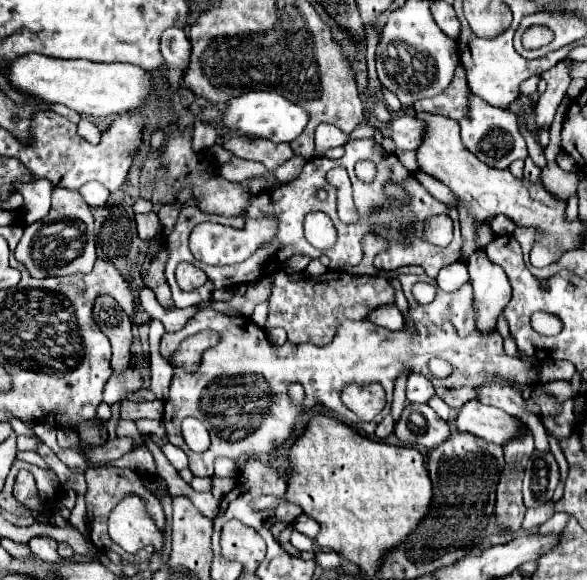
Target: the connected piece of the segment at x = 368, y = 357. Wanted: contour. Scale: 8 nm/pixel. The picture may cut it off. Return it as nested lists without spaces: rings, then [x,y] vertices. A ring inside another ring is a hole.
[[[404,274],[398,276],[398,280],[410,306],[408,318],[404,320],[404,328],[398,332],[376,328],[368,320],[344,320],[340,322],[336,336],[328,346],[292,342],[276,346],[268,340],[266,332],[250,318],[230,316],[206,308],[200,310],[184,330],[164,334],[160,342],[160,354],[164,358],[170,358],[184,338],[198,334],[206,328],[222,334],[222,340],[214,348],[208,348],[204,352],[200,370],[196,374],[188,374],[182,368],[174,368],[169,396],[164,402],[162,422],[166,428],[166,438],[170,444],[180,446],[188,454],[190,472],[194,476],[212,476],[214,460],[218,456],[228,456],[232,460],[264,456],[270,454],[274,448],[282,446],[292,436],[292,426],[300,416],[300,406],[294,406],[288,396],[288,386],[294,382],[302,384],[304,388],[304,410],[310,410],[316,404],[324,404],[328,410],[332,410],[334,416],[368,436],[372,436],[380,420],[390,414],[394,380],[404,370],[414,370],[430,378],[436,386],[438,398],[442,398],[450,408],[456,410],[460,410],[470,400],[478,400],[476,390],[494,380],[496,376],[502,376],[502,380],[514,384],[520,392],[524,392],[526,386],[532,388],[532,384],[540,382],[540,360],[524,362],[520,358],[510,358],[502,348],[502,336],[496,328],[490,330],[490,334],[482,334],[478,330],[474,322],[474,296],[470,282],[466,282],[456,292],[436,290],[436,298],[430,304],[420,306],[412,296],[412,286],[416,282],[434,284],[434,278],[426,274]],[[434,356],[452,360],[454,372],[450,378],[440,380],[430,374],[428,360]],[[366,380],[378,382],[386,390],[386,408],[372,422],[358,424],[358,418],[352,414],[352,410],[342,404],[340,394],[348,384],[366,384]],[[188,416],[198,418],[212,436],[212,446],[204,454],[192,452],[180,436],[180,424]]]

